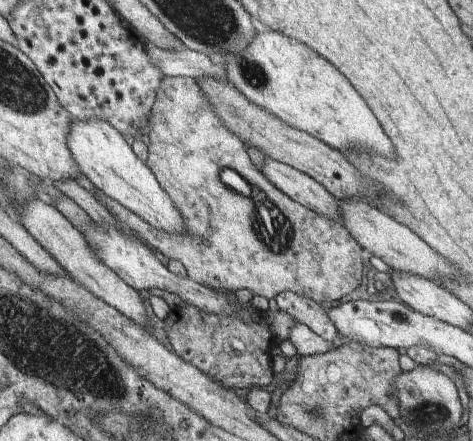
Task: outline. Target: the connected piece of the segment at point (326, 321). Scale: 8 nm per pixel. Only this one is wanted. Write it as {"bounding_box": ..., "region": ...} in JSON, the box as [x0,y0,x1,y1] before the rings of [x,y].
{"bounding_box":[275,291,338,342],"region":[[[285,291],[275,297],[277,306],[282,311],[288,312],[295,320],[308,326],[323,340],[338,342],[338,332],[332,320],[326,313],[327,305],[315,302],[305,294],[298,295]]]}

